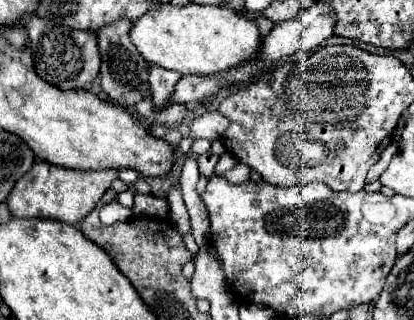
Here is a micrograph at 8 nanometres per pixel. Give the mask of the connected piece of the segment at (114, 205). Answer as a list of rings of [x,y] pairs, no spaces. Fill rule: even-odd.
[[[111,202],[102,208],[99,217],[103,224],[111,225],[117,221],[132,219],[134,214],[132,209],[126,208],[118,202]]]

